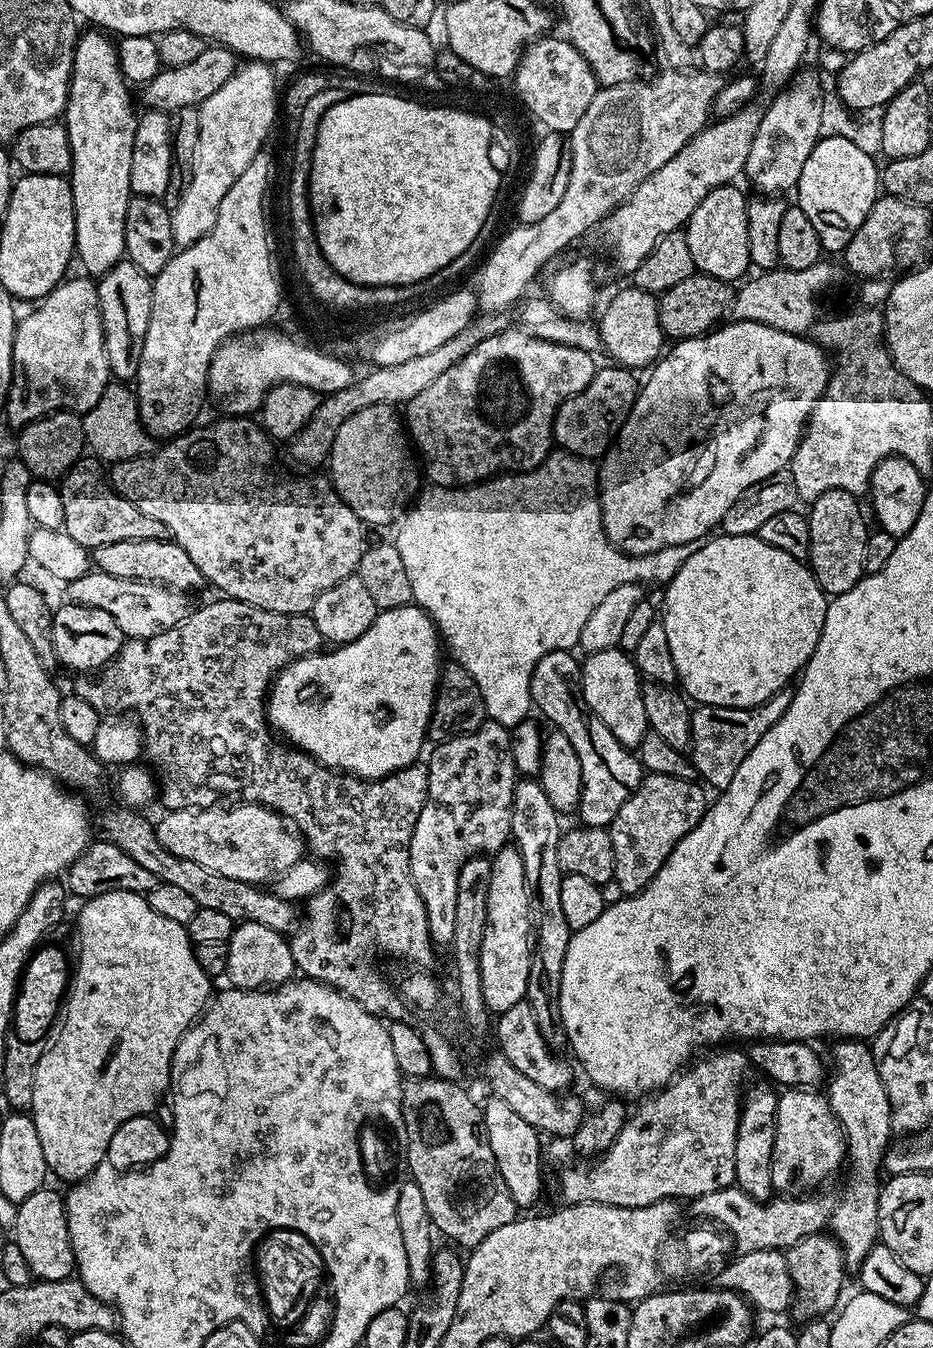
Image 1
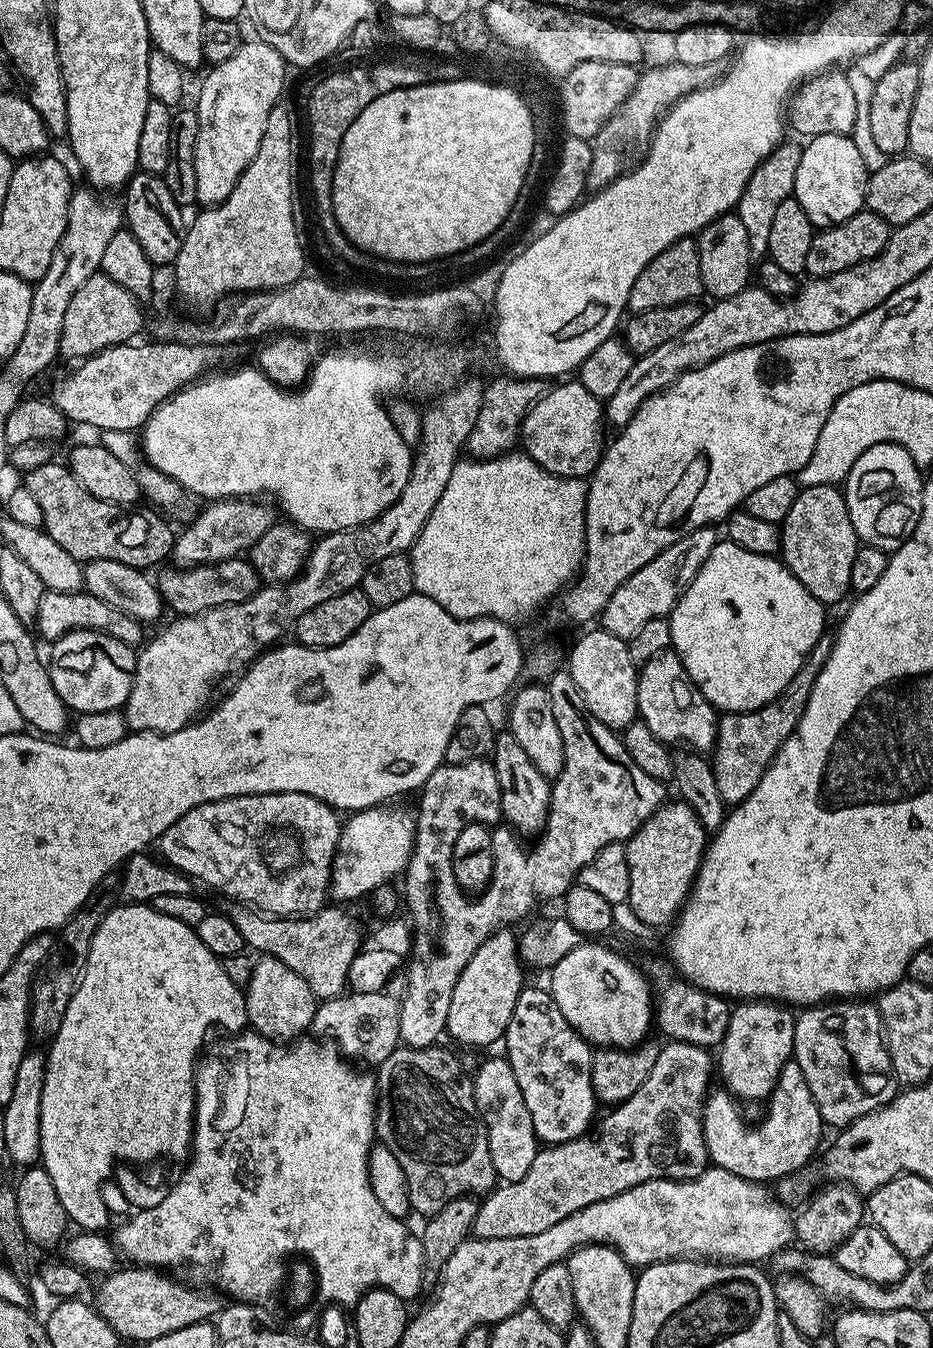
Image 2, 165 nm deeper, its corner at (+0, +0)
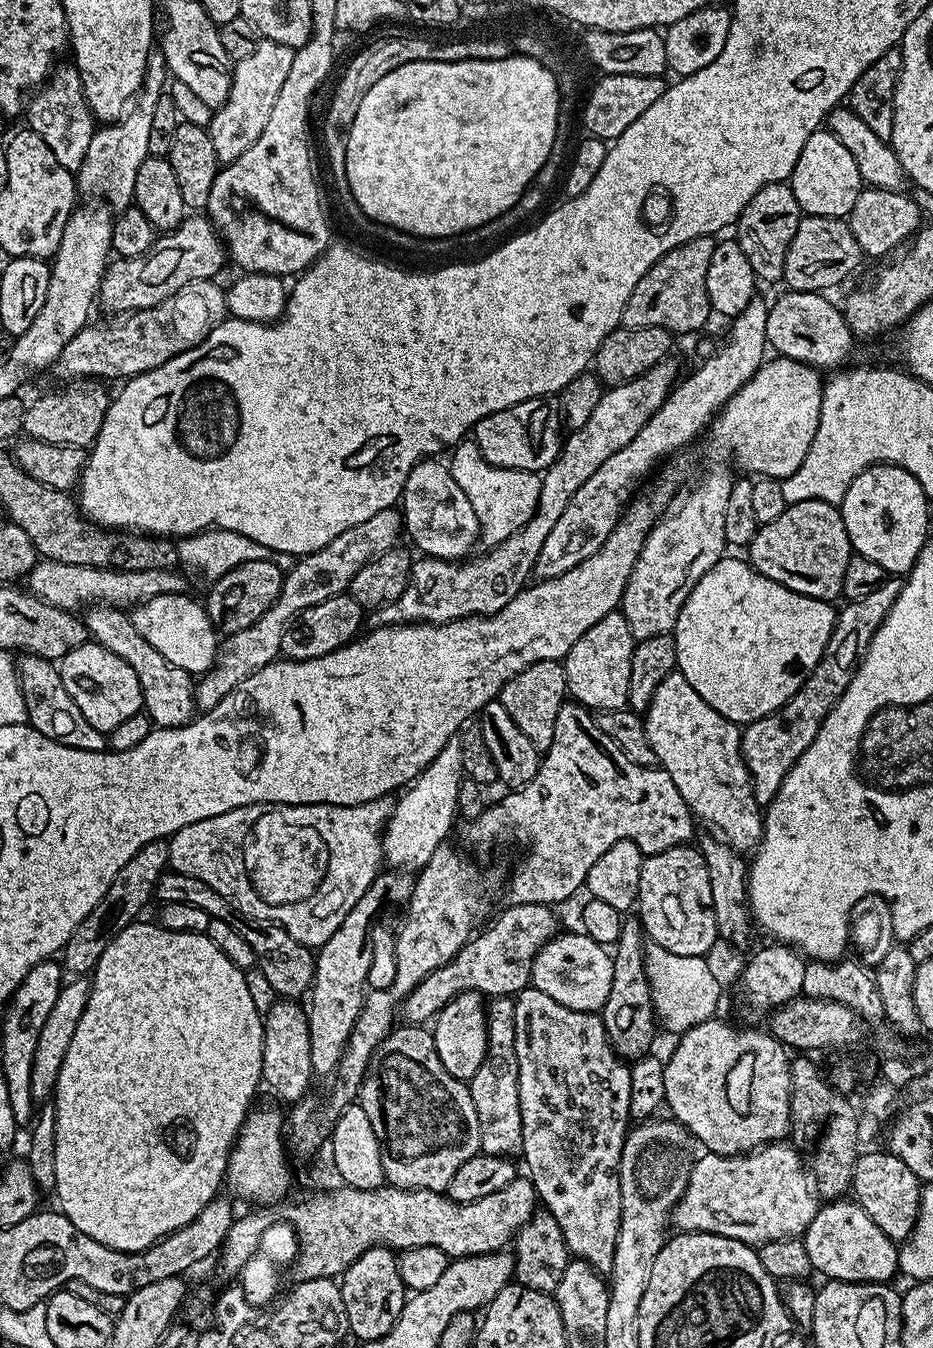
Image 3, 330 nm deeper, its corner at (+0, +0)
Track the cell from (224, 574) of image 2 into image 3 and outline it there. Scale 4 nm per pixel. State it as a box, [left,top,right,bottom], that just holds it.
[203,559,284,633]

